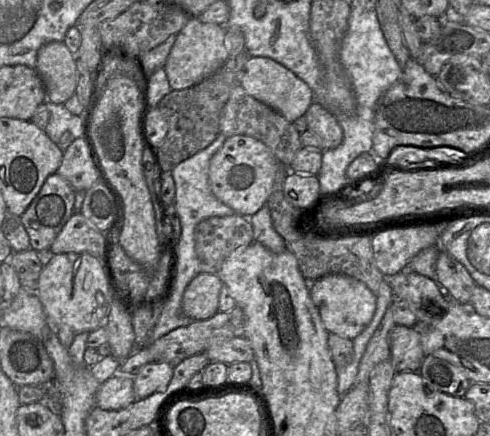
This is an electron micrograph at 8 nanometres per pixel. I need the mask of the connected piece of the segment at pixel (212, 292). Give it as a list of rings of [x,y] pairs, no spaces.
[[[199,273],[187,285],[182,309],[193,321],[204,321],[219,312],[219,295],[223,282],[217,274]]]

